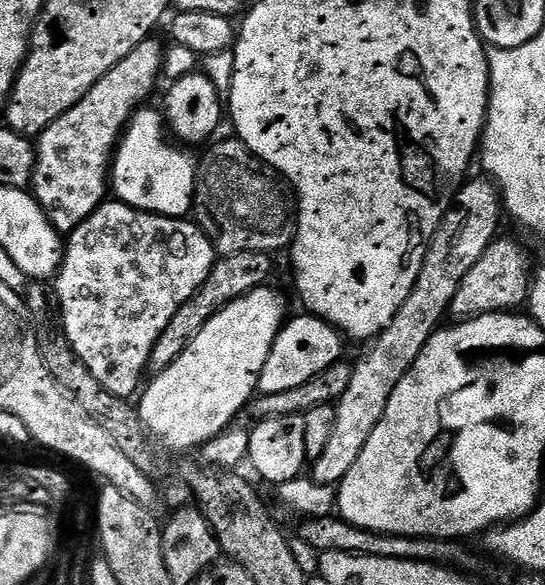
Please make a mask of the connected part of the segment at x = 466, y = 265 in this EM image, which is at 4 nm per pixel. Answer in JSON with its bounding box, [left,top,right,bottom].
[310,177,502,487]

